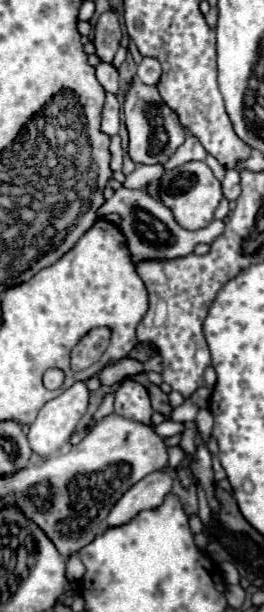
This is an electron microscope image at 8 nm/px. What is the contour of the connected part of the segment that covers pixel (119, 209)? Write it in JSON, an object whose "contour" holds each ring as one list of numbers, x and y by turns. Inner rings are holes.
{"contour":[[121,186,111,200,107,200,101,208,99,208,99,216,103,214,119,214,121,216,121,224,119,230,123,232,123,236,127,238,127,246,131,252,131,262,137,266,143,260,173,260,173,258,183,258,187,254,193,252,193,248,201,242,211,244,217,236,223,234,223,222,221,220,213,220,209,226,199,228,199,230,185,230,181,228,171,210,165,208,155,196,151,196,147,192,147,188,125,188]]}

